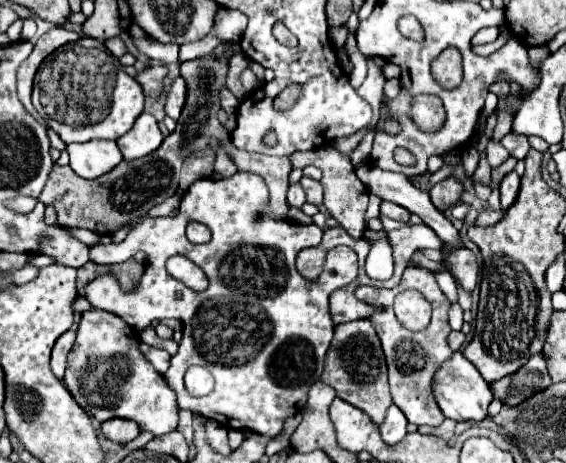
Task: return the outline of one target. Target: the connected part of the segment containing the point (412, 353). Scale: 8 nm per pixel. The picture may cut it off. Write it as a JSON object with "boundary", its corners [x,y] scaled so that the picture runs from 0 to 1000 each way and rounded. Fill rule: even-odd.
{"boundary":[[[721,575],[710,592],[710,605],[700,622],[682,626],[682,622],[661,622],[661,618],[636,618],[629,626],[629,639],[643,652],[654,652],[661,661],[671,661],[675,670],[661,674],[654,683],[661,708],[668,713],[675,756],[686,782],[686,812],[689,812],[689,847],[696,873],[714,890],[721,911],[742,920],[742,916],[760,916],[760,920],[777,920],[784,907],[784,894],[763,851],[763,816],[767,803],[802,765],[788,739],[795,721],[795,700],[792,700],[792,670],[799,652],[788,644],[788,635],[777,626],[767,587],[756,579],[739,579],[739,575]],[[714,626],[739,626],[760,657],[763,657],[763,695],[749,717],[724,717],[707,704],[707,695],[696,687],[696,644],[700,635]]]}

